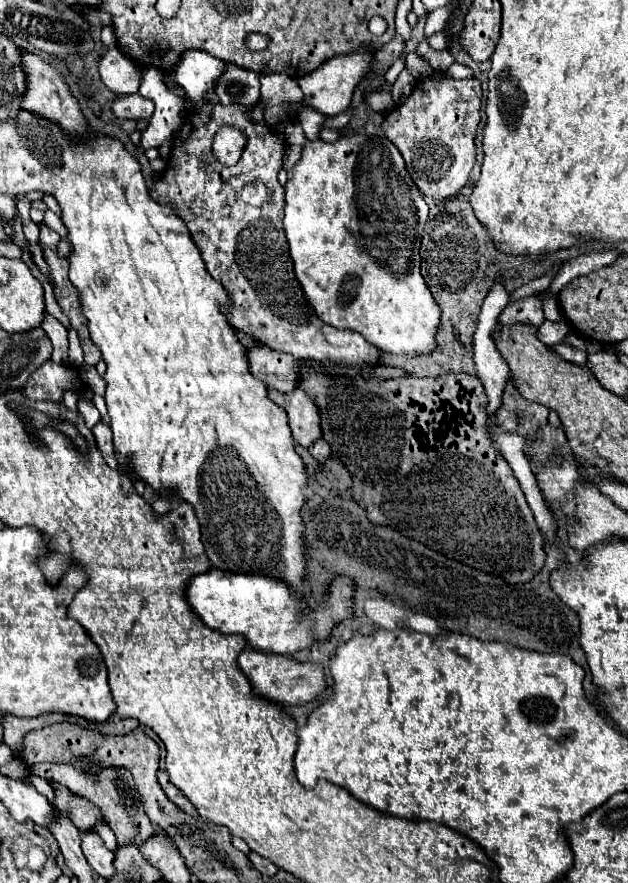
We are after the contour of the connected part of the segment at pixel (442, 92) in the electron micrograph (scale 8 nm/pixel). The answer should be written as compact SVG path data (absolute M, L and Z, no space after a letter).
M444 75L442 81L420 79L414 83L414 93L402 105L398 105L386 115L382 123L382 131L402 153L406 161L406 169L422 195L432 199L446 199L452 193L458 193L468 183L468 175L474 167L474 155L476 155L474 137L476 137L476 127L480 123L480 97L482 97L482 89L478 79L456 81Z

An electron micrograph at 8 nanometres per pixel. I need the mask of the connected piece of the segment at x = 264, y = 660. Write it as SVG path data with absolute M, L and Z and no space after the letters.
M248 647L240 653L238 665L248 675L250 683L252 683L254 691L258 691L258 695L262 695L274 703L282 703L282 705L302 705L302 703L316 701L316 697L322 695L328 687L322 665L300 663L292 657L278 655L278 653L264 653L264 651L254 651L252 647Z

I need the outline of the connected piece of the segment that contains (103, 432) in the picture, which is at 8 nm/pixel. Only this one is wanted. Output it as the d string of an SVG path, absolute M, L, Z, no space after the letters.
M98 423L94 429L92 429L94 437L96 437L96 443L98 443L98 449L102 451L106 463L114 469L118 467L118 459L116 459L116 451L114 451L114 445L112 445L112 431L108 425L102 425Z

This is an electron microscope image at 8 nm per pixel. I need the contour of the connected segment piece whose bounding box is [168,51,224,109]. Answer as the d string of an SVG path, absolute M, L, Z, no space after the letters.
M186 51L178 63L174 63L174 71L170 71L170 79L180 83L188 91L186 109L202 103L204 93L214 89L214 79L222 75L224 61L204 53L204 51Z

